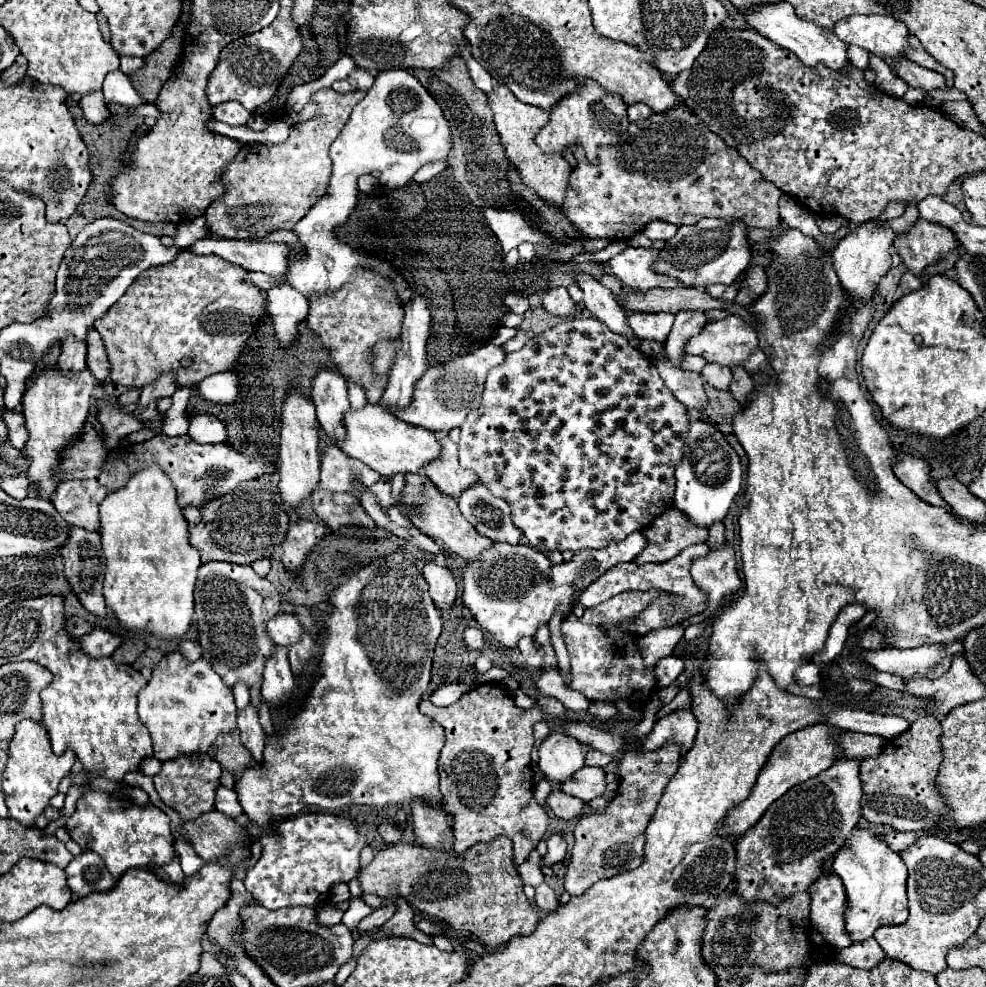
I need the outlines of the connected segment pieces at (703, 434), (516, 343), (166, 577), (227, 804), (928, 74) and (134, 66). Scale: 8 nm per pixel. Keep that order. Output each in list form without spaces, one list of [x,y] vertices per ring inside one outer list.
[[[690,420],[690,430],[684,440],[684,456],[676,466],[676,490],[674,504],[690,522],[708,528],[714,522],[722,522],[732,500],[742,484],[742,464],[738,454],[726,442],[726,436],[710,422]]]
[[[518,332],[514,338],[510,338],[506,344],[502,344],[502,348],[506,350],[506,352],[514,352],[514,350],[520,350],[530,338],[532,338],[534,334],[532,332]]]
[[[158,464],[130,476],[124,488],[108,494],[100,504],[100,536],[106,556],[104,598],[120,624],[128,630],[146,630],[166,640],[180,640],[194,614],[194,584],[200,568],[198,550],[190,544],[188,522],[176,502],[176,490]]]
[[[222,784],[216,788],[216,810],[220,810],[222,814],[230,816],[230,818],[236,818],[236,816],[242,816],[242,808],[238,804],[238,798],[236,798],[236,792],[234,790],[228,790],[224,788]]]
[[[882,58],[882,60],[888,66],[894,66],[898,70],[898,76],[914,88],[924,88],[926,92],[930,92],[932,88],[944,88],[946,86],[946,80],[940,74],[936,74],[928,68],[922,68],[914,62],[910,62],[908,58]]]
[[[120,56],[120,70],[122,70],[124,74],[130,74],[132,70],[138,70],[138,68],[140,68],[140,62],[142,62],[142,58]]]

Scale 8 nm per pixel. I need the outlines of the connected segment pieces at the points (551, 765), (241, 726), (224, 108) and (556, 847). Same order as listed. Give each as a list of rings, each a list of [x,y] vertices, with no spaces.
[[[560,732],[548,734],[538,752],[540,752],[538,760],[540,770],[556,784],[564,782],[584,766],[584,754],[580,742]]]
[[[248,704],[242,712],[238,712],[238,730],[244,746],[252,752],[254,760],[262,760],[262,750],[266,746],[266,734],[258,722],[258,712],[252,704]]]
[[[224,102],[214,106],[214,118],[220,122],[226,122],[230,126],[242,126],[248,122],[252,114],[248,110],[244,110],[244,106],[240,106],[238,102]]]
[[[556,834],[550,836],[548,838],[548,852],[542,858],[544,866],[552,866],[554,862],[558,864],[564,860],[564,856],[566,856],[566,840],[562,836],[556,836]]]

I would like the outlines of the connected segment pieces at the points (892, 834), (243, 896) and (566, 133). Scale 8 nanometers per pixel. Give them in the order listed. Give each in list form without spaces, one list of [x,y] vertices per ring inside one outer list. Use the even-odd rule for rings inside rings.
[[[888,830],[886,836],[882,836],[882,840],[888,842],[888,846],[892,846],[894,852],[902,852],[904,848],[908,848],[916,838],[920,836],[928,836],[932,832],[896,832],[896,830]]]
[[[232,880],[232,898],[228,900],[228,904],[224,908],[220,908],[214,918],[208,924],[208,940],[212,944],[216,944],[218,948],[226,948],[230,952],[230,938],[236,932],[242,932],[242,924],[238,918],[238,912],[242,906],[246,906],[252,900],[252,894],[248,896],[248,892],[244,890],[244,882],[242,880]]]
[[[586,78],[584,86],[566,94],[560,102],[556,102],[550,108],[550,122],[536,134],[536,144],[544,152],[564,152],[566,148],[574,148],[578,142],[584,150],[590,162],[596,160],[600,146],[614,146],[628,128],[628,116],[626,116],[626,104],[618,94],[608,94],[600,88],[598,82]]]

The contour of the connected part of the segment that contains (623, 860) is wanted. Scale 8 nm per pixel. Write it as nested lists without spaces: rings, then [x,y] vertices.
[[[642,740],[628,742],[618,762],[618,790],[614,800],[602,810],[590,810],[584,814],[574,830],[576,844],[566,872],[566,890],[572,896],[582,896],[594,882],[612,878],[620,872],[638,868],[644,862],[644,832],[650,818],[656,812],[666,782],[676,774],[680,766],[680,746],[668,744],[652,752],[640,752]]]

